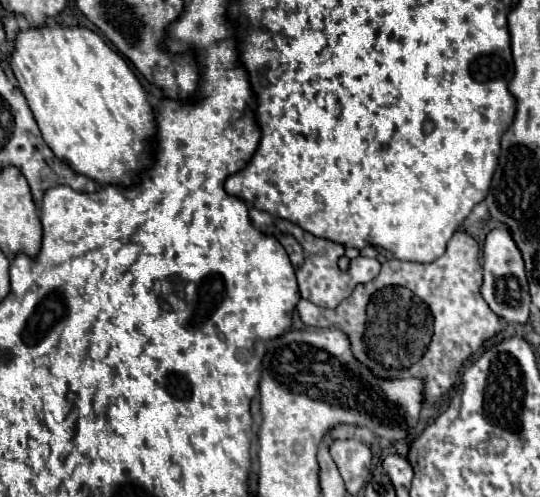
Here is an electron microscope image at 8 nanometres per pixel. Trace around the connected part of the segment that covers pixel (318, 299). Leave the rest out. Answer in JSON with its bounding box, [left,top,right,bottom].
[275,219,381,309]

